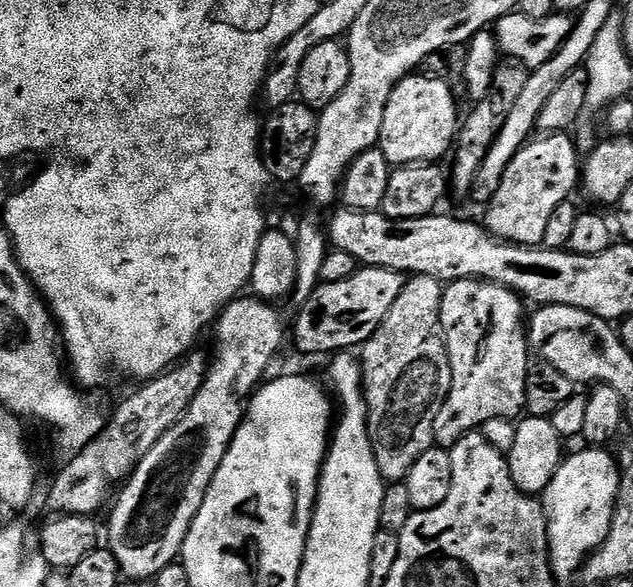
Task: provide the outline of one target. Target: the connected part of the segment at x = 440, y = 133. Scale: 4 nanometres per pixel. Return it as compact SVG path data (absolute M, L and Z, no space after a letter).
M408 76L402 78L401 81L396 82L395 86L391 90L391 95L389 96L389 104L385 104L385 120L381 120L381 136L379 137L379 145L377 149L383 153L385 160L389 160L389 164L392 168L397 166L413 166L421 162L429 162L432 164L438 163L439 158L446 159L448 155L452 153L453 147L457 141L457 135L459 133L459 128L461 125L461 112L455 107L455 94L442 82L439 78L415 78L419 76Z

